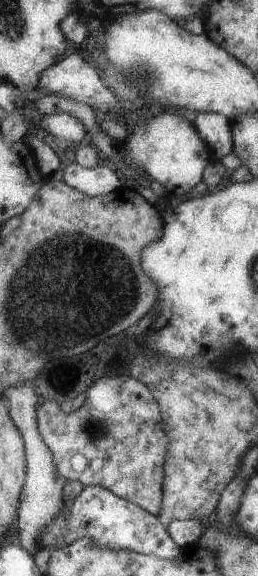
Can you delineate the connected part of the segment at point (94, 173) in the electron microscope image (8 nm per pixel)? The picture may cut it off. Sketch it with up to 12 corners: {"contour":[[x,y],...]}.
{"contour":[[68,163],[67,186],[90,197],[122,186],[105,166],[83,168]]}

